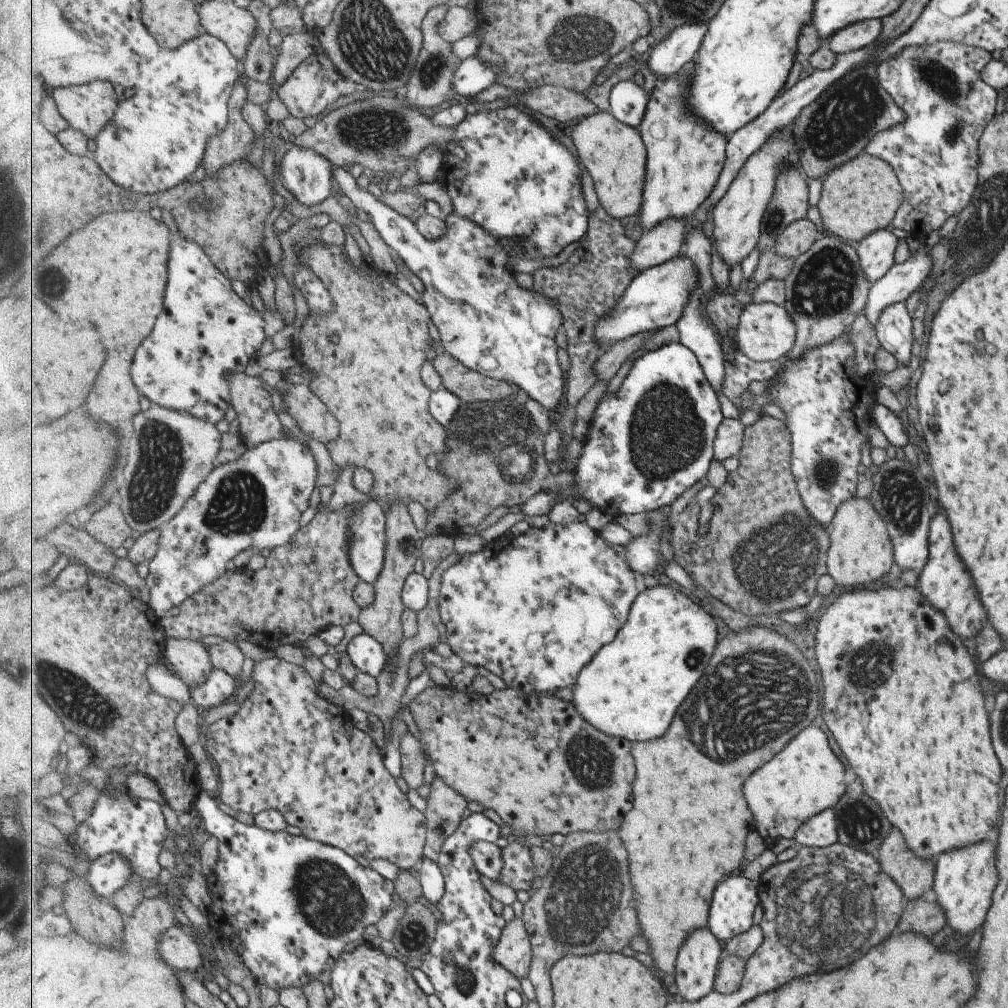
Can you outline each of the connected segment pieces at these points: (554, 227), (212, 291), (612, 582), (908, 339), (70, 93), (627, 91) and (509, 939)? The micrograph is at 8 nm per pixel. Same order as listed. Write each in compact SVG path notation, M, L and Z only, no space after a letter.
M513 106L501 108L496 111L485 111L483 113L475 113L474 115L466 115L466 118L457 126L458 131L455 133L453 144L448 148L446 156L441 162L441 174L439 174L438 182L445 188L453 201L455 213L461 214L465 218L470 218L473 222L480 224L486 228L493 236L500 238L529 238L533 240L543 254L547 256L559 256L569 244L573 242L581 242L588 234L588 226L590 225L591 210L588 207L588 201L584 195L583 186L583 164L579 160L577 152L573 152L567 145L563 144L559 138L553 136L541 123L536 124L531 120L527 113L517 110Z
M180 235L173 239L170 250L169 280L166 288L164 310L156 322L153 336L141 344L137 360L133 362L133 380L152 404L191 414L199 420L219 424L223 418L229 424L236 418L230 378L247 370L249 362L257 359L257 352L265 340L277 334L285 326L283 316L259 312L245 302L245 296L237 295L233 280L214 264L212 257L197 243L184 240Z
M550 521L541 528L529 527L518 536L504 535L487 544L487 548L474 555L463 555L459 562L448 568L443 575L439 606L442 622L446 626L446 640L452 652L459 656L464 664L473 667L482 666L491 673L499 676L507 687L533 693L554 693L567 686L575 685L581 671L593 660L593 657L605 646L617 638L619 631L625 626L630 617L633 603L641 594L637 588L637 576L625 558L617 554L601 535L591 526L575 521L573 524L555 524Z
M903 301L882 308L873 325L880 346L896 358L897 367L907 367L913 340L911 319Z
M98 80L84 85L51 90L61 114L74 129L80 130L88 138L96 139L99 133L114 119L120 107L119 96L111 81Z
M633 80L621 81L612 88L609 112L621 122L639 129L645 118L649 101L650 95L644 87L637 86Z
M513 918L505 925L500 943L496 946L496 961L519 980L529 979L533 962L532 941L523 918Z

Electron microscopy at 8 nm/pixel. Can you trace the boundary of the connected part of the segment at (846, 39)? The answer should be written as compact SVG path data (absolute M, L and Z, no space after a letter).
M880 19L855 21L847 27L836 30L825 42L834 55L854 51L875 41L881 32L880 26Z

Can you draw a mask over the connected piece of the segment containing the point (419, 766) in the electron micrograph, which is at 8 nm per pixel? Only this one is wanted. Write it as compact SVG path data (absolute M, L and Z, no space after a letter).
M407 731L401 736L399 750L402 760L402 776L409 786L419 788L425 782L426 754L420 741Z

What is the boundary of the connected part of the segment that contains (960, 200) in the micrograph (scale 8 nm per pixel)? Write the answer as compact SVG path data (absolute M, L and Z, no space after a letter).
M937 41L930 45L919 45L904 48L896 57L887 59L876 66L876 79L881 88L884 88L886 93L893 99L893 102L903 111L904 119L896 125L885 128L884 131L878 132L870 137L869 142L865 145L863 152L871 156L884 160L895 173L899 181L901 190L903 191L903 200L896 208L893 218L890 220L890 228L900 228L905 230L909 235L915 238L924 239L931 230L939 229L946 218L949 216L956 216L960 213L971 200L971 195L977 186L977 169L978 169L978 140L985 125L995 112L995 102L997 100L996 90L991 88L980 77L981 69L987 64L990 59L990 52L980 49L979 47L972 47L971 45L957 44L951 41Z

